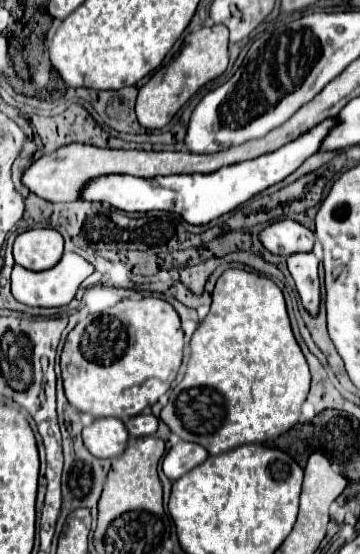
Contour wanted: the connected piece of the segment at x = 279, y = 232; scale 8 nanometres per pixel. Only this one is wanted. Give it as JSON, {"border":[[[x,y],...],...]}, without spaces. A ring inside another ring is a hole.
{"border":[[[280,220],[262,230],[260,240],[272,254],[292,256],[294,252],[312,252],[316,236],[310,228],[294,220]]]}

